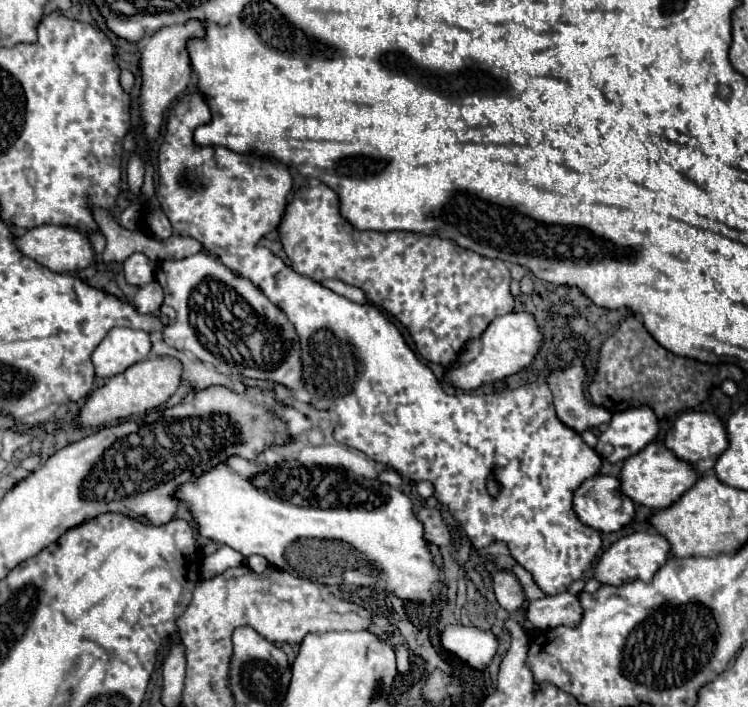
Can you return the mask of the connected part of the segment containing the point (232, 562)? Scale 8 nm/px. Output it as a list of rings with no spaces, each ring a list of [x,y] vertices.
[[[223,545],[215,553],[211,553],[209,557],[203,559],[201,575],[203,575],[203,579],[211,579],[213,575],[219,575],[231,567],[239,567],[243,563],[245,563],[245,557],[239,551]]]

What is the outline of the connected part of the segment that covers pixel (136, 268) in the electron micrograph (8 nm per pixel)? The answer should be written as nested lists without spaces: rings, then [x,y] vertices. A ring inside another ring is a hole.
[[[135,253],[123,263],[123,273],[125,273],[125,281],[129,285],[143,287],[155,279],[155,263],[151,259],[147,259],[145,255]]]

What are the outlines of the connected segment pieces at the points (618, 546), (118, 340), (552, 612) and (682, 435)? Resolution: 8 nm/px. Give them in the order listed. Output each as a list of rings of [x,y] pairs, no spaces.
[[[631,533],[615,541],[597,561],[595,579],[605,585],[623,585],[635,579],[651,583],[653,575],[665,565],[667,553],[671,551],[669,541],[661,533]]]
[[[111,329],[91,355],[95,365],[95,375],[99,377],[119,375],[133,363],[147,359],[149,353],[151,353],[151,341],[147,331]]]
[[[569,591],[527,603],[527,619],[539,631],[555,629],[561,625],[577,627],[581,615],[583,615],[583,607],[579,603],[579,597]]]
[[[685,411],[677,417],[673,427],[665,435],[665,445],[679,457],[689,461],[697,473],[705,473],[711,469],[717,461],[717,457],[729,447],[727,431],[723,421],[715,413],[703,413],[703,411]]]

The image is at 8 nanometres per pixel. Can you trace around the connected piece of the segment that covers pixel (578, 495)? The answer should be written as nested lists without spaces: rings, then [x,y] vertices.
[[[611,475],[587,479],[575,491],[573,507],[585,525],[603,533],[619,531],[635,517],[635,503],[621,493],[619,479]]]

